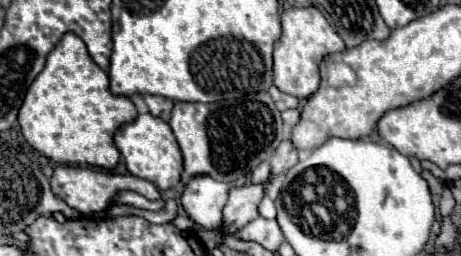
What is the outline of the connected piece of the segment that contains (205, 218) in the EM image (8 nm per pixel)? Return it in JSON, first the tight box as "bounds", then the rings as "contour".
{"bounds":[181,176,241,228],"contour":[[[197,176],[183,186],[181,206],[195,224],[203,228],[217,228],[221,226],[221,210],[231,186],[241,186],[241,180],[225,184],[211,180],[209,176]]]}

